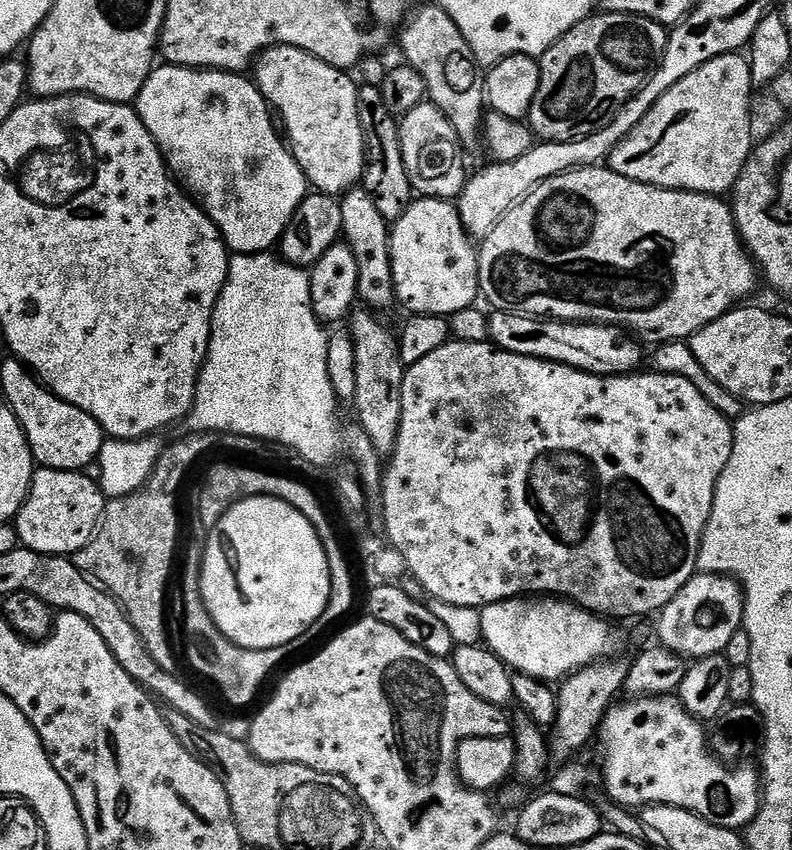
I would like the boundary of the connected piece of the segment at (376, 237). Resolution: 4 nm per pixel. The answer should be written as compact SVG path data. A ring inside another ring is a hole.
M357 186L339 197L340 213L342 214L343 243L347 244L354 254L354 262L358 262L358 290L357 297L369 309L388 308L397 303L394 290L394 270L390 266L390 222L382 218L378 206L368 196L368 191L362 186Z

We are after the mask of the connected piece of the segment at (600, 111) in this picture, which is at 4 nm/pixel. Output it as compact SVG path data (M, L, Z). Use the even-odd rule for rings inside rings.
M593 14L571 28L562 39L554 42L554 46L550 46L550 50L539 57L538 94L534 94L534 106L527 119L533 133L544 142L570 142L581 140L583 136L589 136L599 128L606 127L616 117L616 111L648 81L648 75L660 63L667 41L665 25L630 14Z

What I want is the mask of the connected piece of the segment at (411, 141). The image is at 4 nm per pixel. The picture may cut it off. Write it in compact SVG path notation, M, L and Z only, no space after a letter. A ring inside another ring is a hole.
M425 102L407 112L399 121L399 126L402 162L406 162L406 174L413 191L427 199L457 199L467 184L467 177L466 172L456 168L456 159L462 153L462 145L446 114L442 114L436 104Z

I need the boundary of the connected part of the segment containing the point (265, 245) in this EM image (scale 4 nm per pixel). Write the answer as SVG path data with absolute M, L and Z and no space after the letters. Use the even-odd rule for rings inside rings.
M153 67L135 98L134 107L142 126L150 130L150 138L154 138L164 155L164 163L168 165L171 175L191 193L214 222L229 253L272 252L284 237L292 215L304 197L309 195L310 185L278 128L276 133L272 125L274 116L267 100L244 74L213 72L203 68L163 67Z

